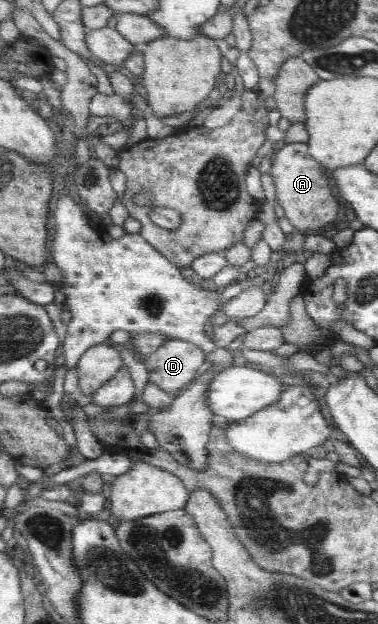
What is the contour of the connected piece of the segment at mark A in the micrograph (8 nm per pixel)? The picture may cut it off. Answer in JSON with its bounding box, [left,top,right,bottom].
[269,143,338,232]

